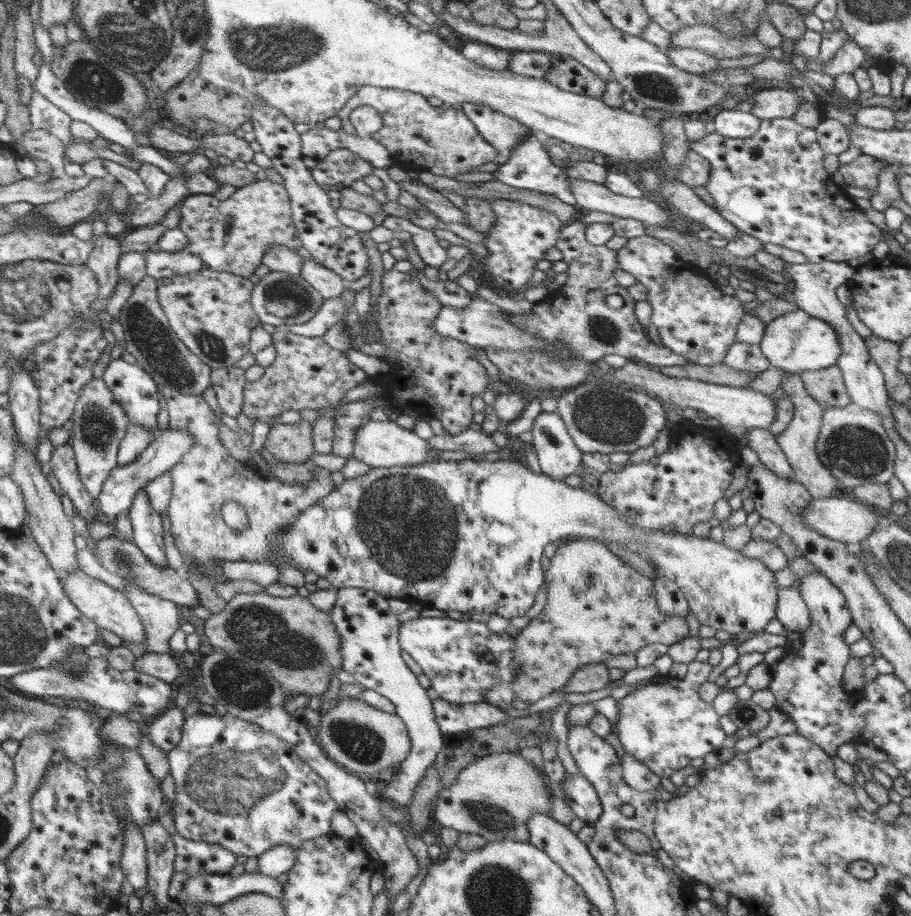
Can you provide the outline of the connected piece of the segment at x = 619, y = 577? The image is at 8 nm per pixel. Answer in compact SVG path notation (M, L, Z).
M580 538L578 540L568 540L560 543L559 547L556 549L554 558L551 558L550 567L548 570L545 570L544 584L546 584L546 605L539 615L530 619L530 623L528 623L526 628L523 628L520 633L515 633L514 635L516 648L513 650L513 660L515 661L517 672L515 672L515 678L513 678L513 682L509 686L514 697L532 705L543 697L550 695L555 691L560 691L564 686L567 686L567 683L570 681L574 672L579 670L582 666L606 663L606 660L609 660L612 656L618 654L627 654L628 652L635 654L640 648L650 643L662 643L670 646L676 641L688 637L688 624L684 618L680 618L680 616L664 616L664 614L660 612L660 606L658 606L658 602L656 602L654 586L652 586L652 583L650 578L646 578L646 576L640 574L640 572L636 572L632 566L624 564L624 561L620 560L615 554L612 554L612 551L608 550L608 547L604 544L600 544L600 542Z

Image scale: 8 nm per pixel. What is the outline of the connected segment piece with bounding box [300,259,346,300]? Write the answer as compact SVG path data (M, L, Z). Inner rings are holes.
M303 260L301 277L313 286L325 300L339 298L345 291L345 281L333 270L312 260Z

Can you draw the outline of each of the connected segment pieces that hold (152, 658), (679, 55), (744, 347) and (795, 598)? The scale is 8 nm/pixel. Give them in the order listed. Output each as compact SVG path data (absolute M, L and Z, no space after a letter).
M146 653L135 661L133 670L149 674L166 683L172 683L183 674L180 664L174 660L172 654L168 653Z
M668 48L666 50L670 62L688 74L702 74L710 72L718 66L718 60L702 50L696 48Z
M734 341L732 346L728 347L721 363L738 370L738 372L748 372L748 374L756 375L771 366L759 345L738 341Z
M778 587L778 603L776 603L776 618L786 630L797 633L806 632L811 624L809 610L800 592L792 587Z

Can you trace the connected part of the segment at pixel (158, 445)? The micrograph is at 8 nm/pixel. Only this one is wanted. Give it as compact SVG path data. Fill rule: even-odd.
M161 427L161 431L152 439L148 447L139 459L134 460L126 467L117 465L110 471L110 475L104 481L100 494L94 499L98 506L100 519L105 523L114 524L120 514L129 514L132 499L136 498L138 490L144 488L148 482L158 475L171 471L184 454L187 454L194 446L194 437L190 431L184 429L168 429Z

